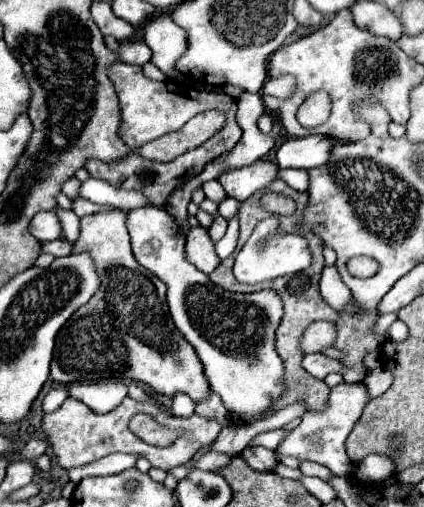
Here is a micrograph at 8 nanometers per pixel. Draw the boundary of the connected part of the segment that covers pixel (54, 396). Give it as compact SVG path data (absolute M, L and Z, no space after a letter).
M63 385L53 387L43 399L43 411L45 411L45 413L51 413L55 411L55 409L59 409L61 403L63 403L67 397L69 397L67 387L63 387Z

